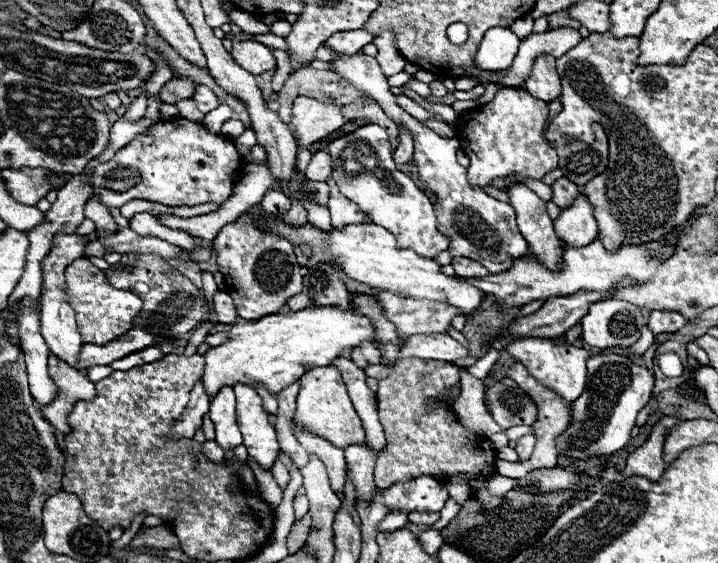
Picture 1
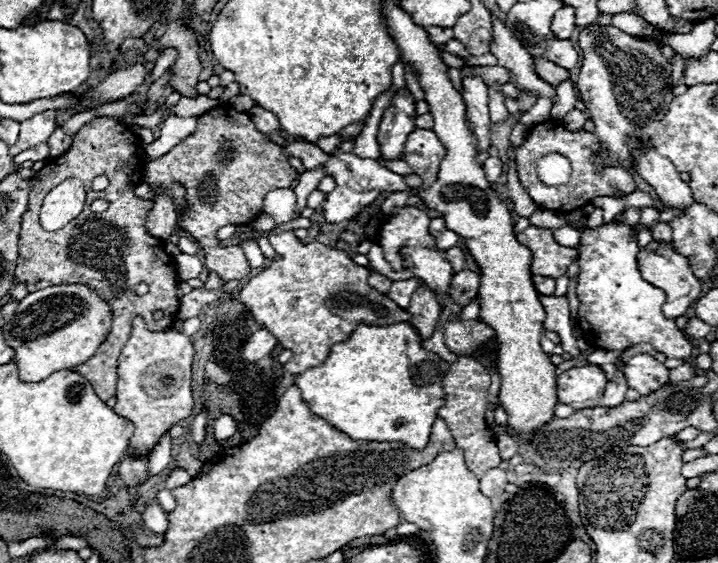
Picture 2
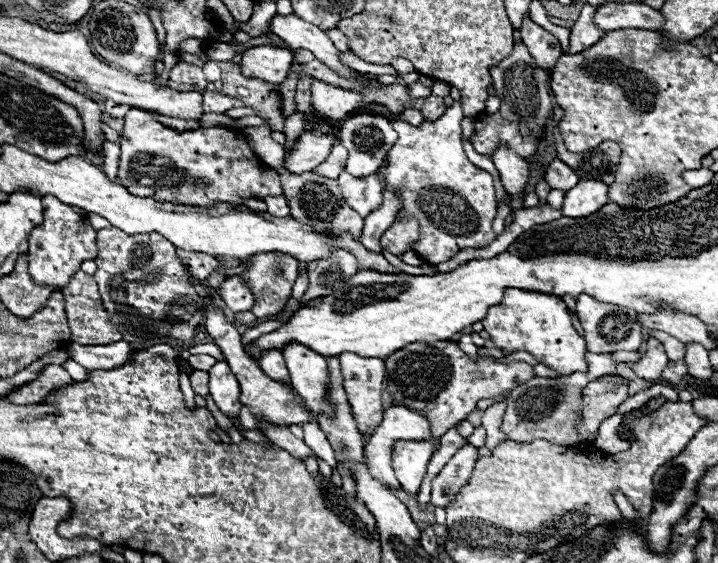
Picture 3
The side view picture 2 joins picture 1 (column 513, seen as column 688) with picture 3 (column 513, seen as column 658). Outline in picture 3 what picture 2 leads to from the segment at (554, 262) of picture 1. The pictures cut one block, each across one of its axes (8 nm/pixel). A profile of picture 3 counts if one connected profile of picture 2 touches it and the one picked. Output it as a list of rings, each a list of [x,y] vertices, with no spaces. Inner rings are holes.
[[[500,148],[492,154],[492,160],[500,172],[500,180],[504,184],[504,190],[512,198],[522,198],[524,188],[530,180],[530,166],[522,158],[514,156],[510,150]]]

